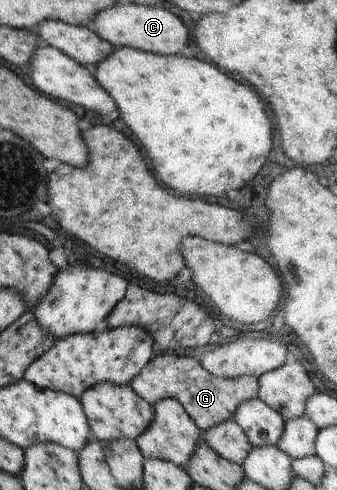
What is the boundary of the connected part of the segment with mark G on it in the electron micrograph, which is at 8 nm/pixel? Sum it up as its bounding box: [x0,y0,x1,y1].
[129,352,259,433]

